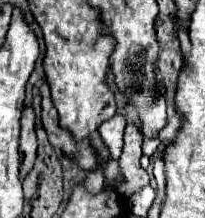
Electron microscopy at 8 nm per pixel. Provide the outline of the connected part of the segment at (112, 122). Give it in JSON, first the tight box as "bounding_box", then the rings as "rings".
{"bounding_box":[100,115,126,159],"rings":[[[114,115],[112,119],[108,119],[102,127],[100,127],[100,135],[106,141],[108,149],[110,149],[110,157],[118,159],[122,153],[122,135],[124,135],[124,127],[126,127],[126,117],[122,115]]]}

